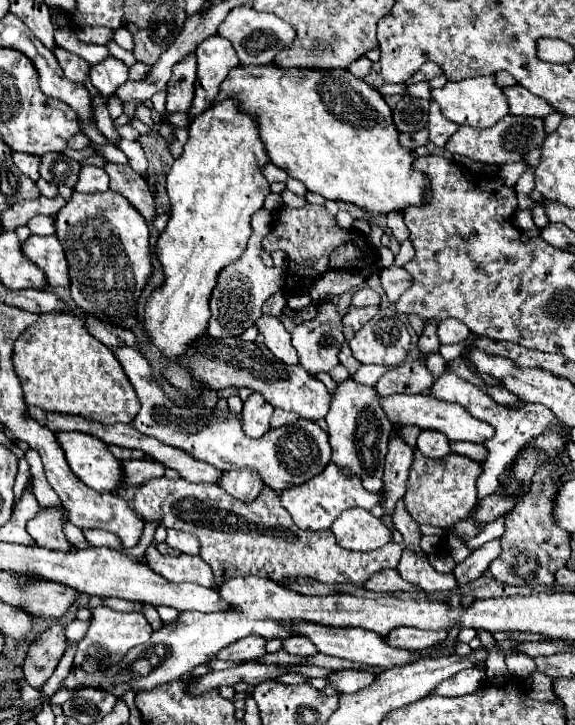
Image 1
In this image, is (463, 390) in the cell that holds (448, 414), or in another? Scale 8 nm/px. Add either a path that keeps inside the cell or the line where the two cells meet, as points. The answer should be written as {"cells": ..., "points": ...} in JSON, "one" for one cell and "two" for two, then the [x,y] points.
{"cells":"two","points":[[429,392],[430,395],[438,399],[462,405],[472,417],[492,425],[496,430],[496,434],[492,437],[492,440],[486,441],[485,444]]}

